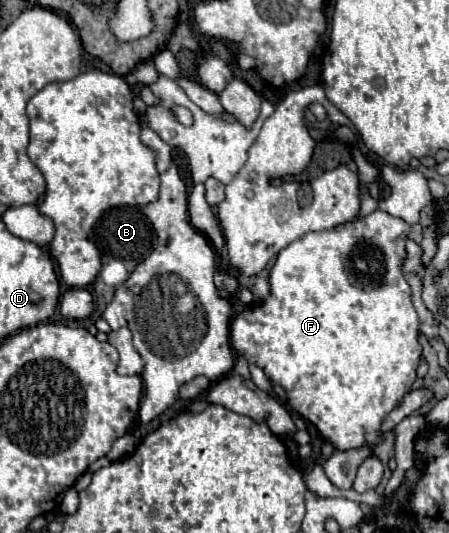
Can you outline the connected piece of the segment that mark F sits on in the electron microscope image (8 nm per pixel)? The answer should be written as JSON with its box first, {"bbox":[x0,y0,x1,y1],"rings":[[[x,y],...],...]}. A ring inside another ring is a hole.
{"bbox":[230,209,422,451],"rings":[[[376,209],[374,213],[370,213],[368,217],[364,217],[360,221],[344,223],[344,225],[338,225],[330,231],[318,231],[318,233],[304,235],[302,239],[290,243],[286,249],[282,249],[278,253],[278,259],[276,259],[276,263],[270,271],[270,297],[260,307],[256,307],[254,311],[240,313],[230,325],[232,347],[240,355],[244,355],[248,361],[258,363],[264,369],[264,373],[284,389],[290,407],[296,409],[302,417],[306,417],[318,429],[322,439],[326,443],[330,443],[336,451],[360,449],[364,445],[374,449],[376,445],[380,445],[382,437],[384,437],[384,433],[380,431],[384,419],[388,417],[388,413],[392,409],[396,409],[402,403],[404,395],[408,395],[412,383],[416,381],[416,367],[418,367],[418,361],[420,361],[420,355],[422,355],[422,347],[418,343],[420,321],[418,321],[418,315],[416,315],[416,311],[412,307],[412,301],[410,301],[410,285],[406,283],[406,279],[400,271],[402,259],[406,255],[404,243],[406,243],[408,231],[410,231],[410,225],[406,221],[396,219],[396,217]]]}

